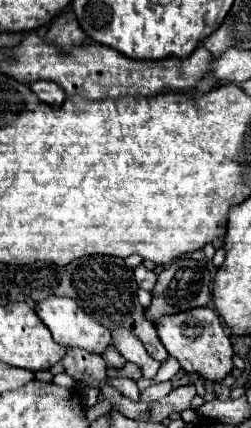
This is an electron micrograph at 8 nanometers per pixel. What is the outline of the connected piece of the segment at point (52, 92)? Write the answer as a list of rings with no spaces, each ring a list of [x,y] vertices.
[[[38,80],[38,82],[32,82],[30,88],[36,92],[36,96],[50,104],[50,106],[62,106],[62,102],[66,100],[66,92],[56,84],[56,82],[46,82],[46,80]]]

